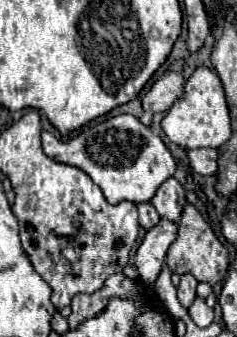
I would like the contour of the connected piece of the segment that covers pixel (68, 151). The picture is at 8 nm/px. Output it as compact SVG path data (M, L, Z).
M129 113L101 121L95 127L85 127L71 139L59 139L47 131L43 131L41 137L43 151L51 159L83 169L103 191L109 203L119 203L125 199L131 203L151 201L159 185L175 173L175 161L161 137L153 135L149 127Z

